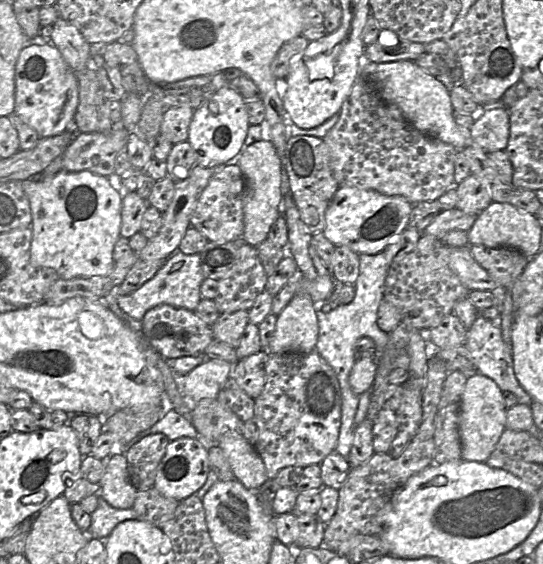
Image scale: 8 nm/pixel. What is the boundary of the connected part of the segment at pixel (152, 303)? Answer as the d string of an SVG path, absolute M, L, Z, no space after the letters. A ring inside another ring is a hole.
M177 250L164 261L162 267L153 278L144 283L133 293L120 296L117 303L122 311L140 322L148 310L161 304L167 304L176 308L183 308L195 312L202 299L200 287L204 279L200 253L186 255Z

